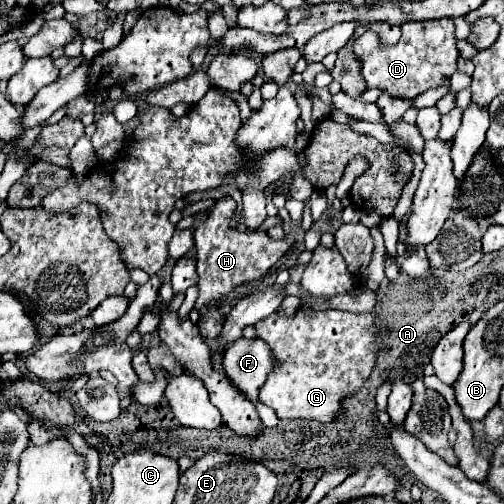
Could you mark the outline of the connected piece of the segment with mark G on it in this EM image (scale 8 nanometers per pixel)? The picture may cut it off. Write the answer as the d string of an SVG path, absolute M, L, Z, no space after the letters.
M318 311L310 315L294 313L290 317L270 315L256 325L256 335L264 339L274 351L280 367L270 373L268 381L260 389L260 401L276 411L280 419L316 419L328 423L336 419L340 409L340 399L348 393L354 393L370 375L376 359L376 351L380 345L380 335L374 327L374 311L372 313L350 313L350 311Z

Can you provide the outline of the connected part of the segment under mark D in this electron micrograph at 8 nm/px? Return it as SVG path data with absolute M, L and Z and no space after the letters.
M428 19L428 21L410 21L402 23L402 37L396 45L385 47L379 43L379 37L373 31L366 31L354 41L354 53L362 59L362 77L366 89L378 87L386 89L392 97L414 99L416 95L428 91L430 87L448 85L452 73L456 71L456 35L452 19Z

